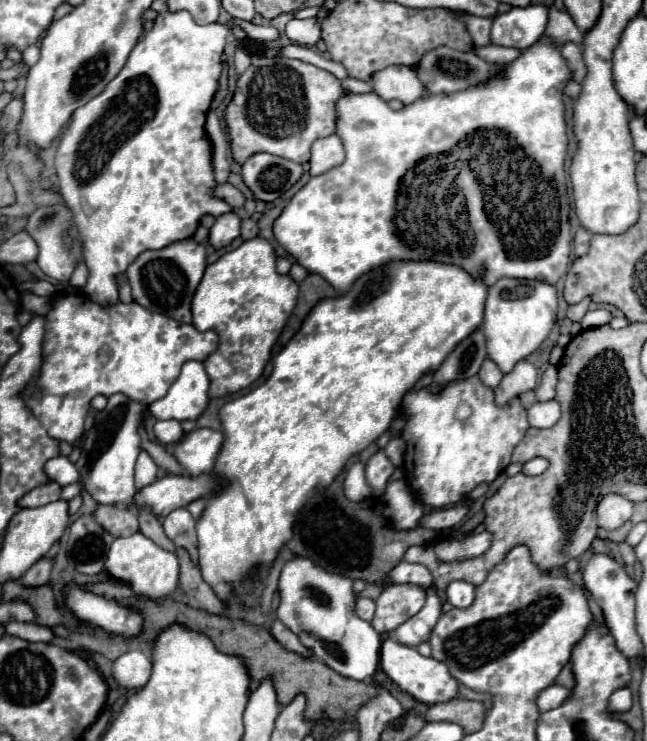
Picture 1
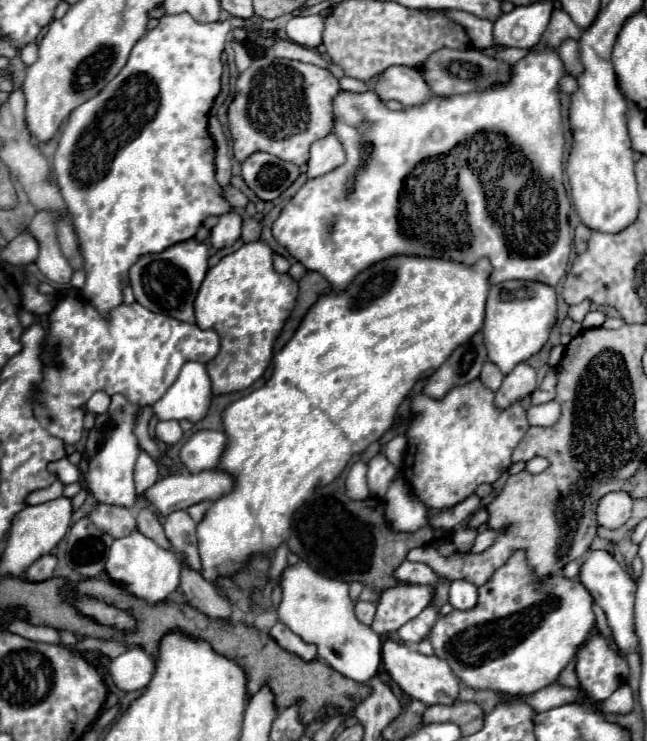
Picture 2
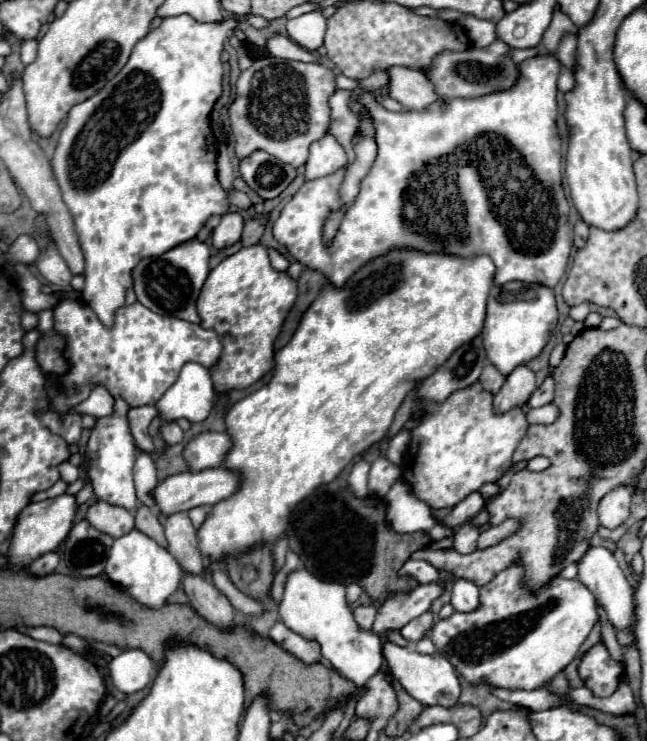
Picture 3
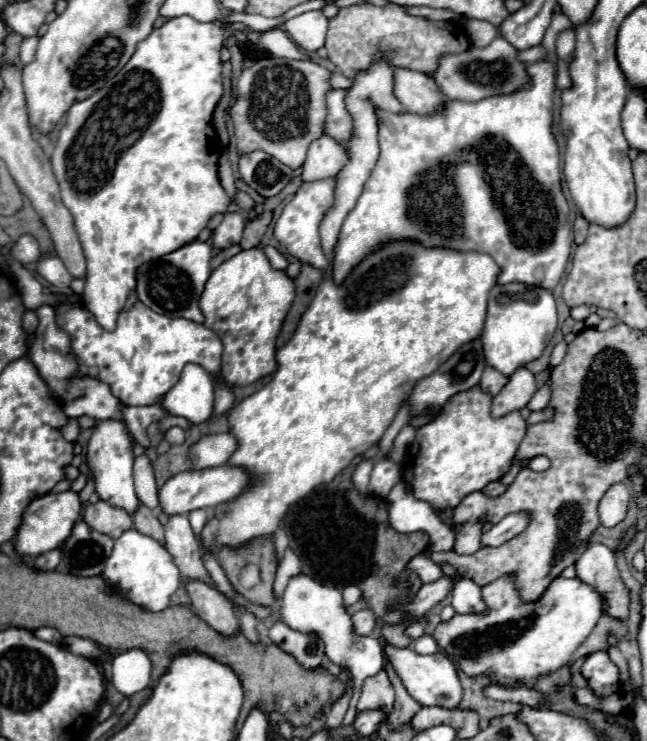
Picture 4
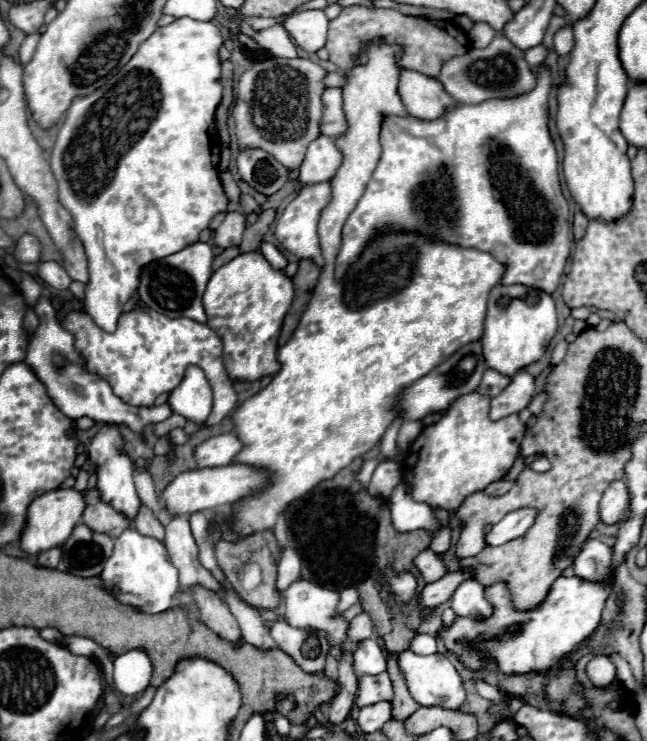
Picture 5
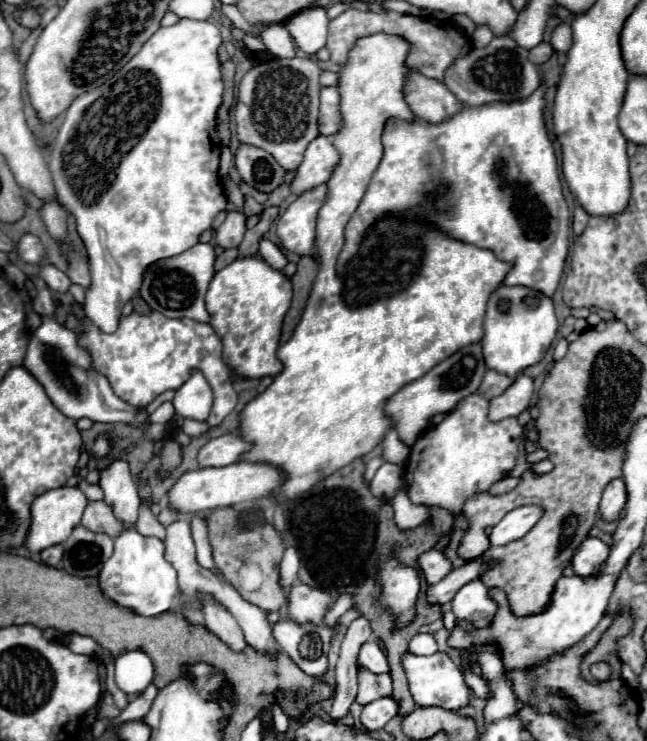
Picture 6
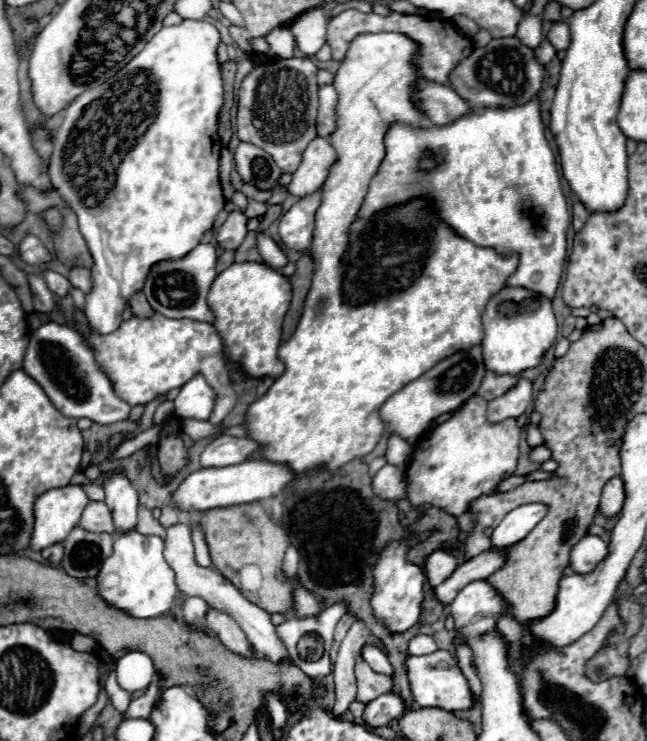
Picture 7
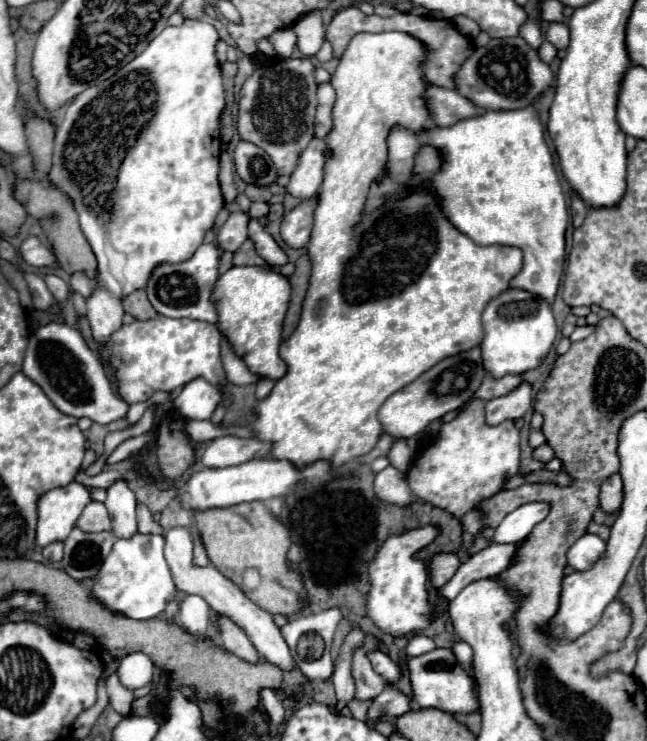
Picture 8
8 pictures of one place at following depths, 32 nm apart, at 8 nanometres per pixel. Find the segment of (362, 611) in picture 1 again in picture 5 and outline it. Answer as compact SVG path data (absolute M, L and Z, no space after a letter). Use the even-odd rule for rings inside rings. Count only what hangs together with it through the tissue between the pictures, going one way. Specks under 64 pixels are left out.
M360 612L360 614L354 616L352 622L350 622L346 652L352 652L352 648L358 644L358 640L370 638L370 636L374 636L374 624L372 624L372 618L370 618L368 612Z

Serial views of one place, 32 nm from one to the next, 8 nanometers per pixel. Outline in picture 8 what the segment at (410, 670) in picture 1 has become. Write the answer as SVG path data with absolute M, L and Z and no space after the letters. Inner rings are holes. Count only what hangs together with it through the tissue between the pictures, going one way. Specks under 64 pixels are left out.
M436 648L428 654L408 658L408 672L410 672L410 682L412 682L414 702L420 708L438 708L450 714L458 714L458 712L468 714L480 706L472 678L462 670L452 650Z

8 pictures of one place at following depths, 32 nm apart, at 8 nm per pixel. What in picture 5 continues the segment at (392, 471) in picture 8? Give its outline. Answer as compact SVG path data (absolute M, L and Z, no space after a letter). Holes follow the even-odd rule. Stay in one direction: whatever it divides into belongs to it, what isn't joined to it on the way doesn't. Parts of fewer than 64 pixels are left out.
M380 460L376 466L368 492L376 498L388 498L392 490L402 482L402 468L394 460Z

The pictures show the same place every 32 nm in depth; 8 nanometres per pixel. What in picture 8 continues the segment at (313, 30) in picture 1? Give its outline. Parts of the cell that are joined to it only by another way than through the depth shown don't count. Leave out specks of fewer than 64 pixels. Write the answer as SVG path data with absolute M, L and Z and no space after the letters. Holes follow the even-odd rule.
M314 10L304 14L300 20L292 24L292 30L298 38L298 50L304 56L314 56L326 38L326 28L322 22L322 12Z

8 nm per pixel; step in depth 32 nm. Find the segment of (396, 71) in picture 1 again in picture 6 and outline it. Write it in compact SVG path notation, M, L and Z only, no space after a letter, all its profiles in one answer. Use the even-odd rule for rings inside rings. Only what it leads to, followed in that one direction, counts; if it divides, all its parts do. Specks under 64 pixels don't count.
M410 70L404 80L404 98L412 114L420 120L428 122L440 122L452 116L452 112L458 112L462 108L460 100L444 88L442 82L422 76L416 70Z

